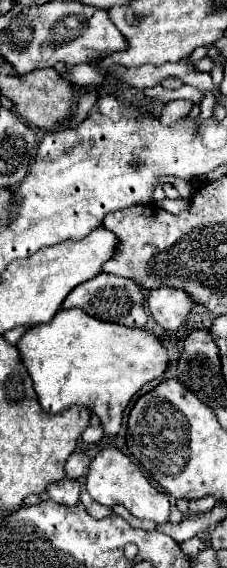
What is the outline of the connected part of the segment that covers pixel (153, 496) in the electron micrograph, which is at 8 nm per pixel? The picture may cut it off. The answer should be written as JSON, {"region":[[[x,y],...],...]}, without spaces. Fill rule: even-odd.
{"region":[[[115,447],[103,449],[95,455],[95,459],[91,461],[89,471],[87,471],[85,487],[87,487],[89,495],[101,505],[109,505],[109,507],[125,505],[133,517],[147,519],[147,521],[153,521],[157,525],[169,521],[169,507],[171,507],[169,497],[165,493],[157,491],[149,483],[149,479],[143,475],[143,471],[127,455],[123,455]]]}

